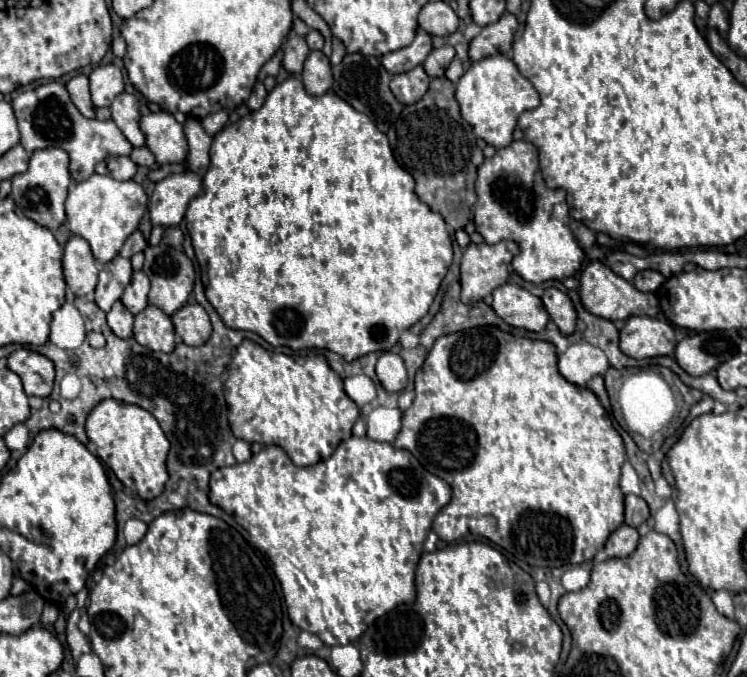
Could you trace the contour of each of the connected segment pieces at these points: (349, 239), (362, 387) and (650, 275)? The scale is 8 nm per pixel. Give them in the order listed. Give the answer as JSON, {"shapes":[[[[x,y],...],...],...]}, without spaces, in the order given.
{"shapes":[[[[290,76],[276,84],[260,110],[246,114],[234,124],[228,124],[214,136],[210,150],[210,168],[204,174],[204,194],[196,196],[186,212],[188,234],[196,250],[196,260],[202,272],[206,298],[216,308],[224,324],[236,330],[250,330],[260,334],[272,346],[286,346],[292,350],[326,348],[340,354],[346,362],[378,350],[392,350],[398,336],[428,314],[440,282],[452,264],[452,240],[444,218],[428,204],[420,202],[414,192],[412,176],[396,162],[386,134],[382,134],[368,116],[356,112],[348,102],[340,100],[332,90],[322,96],[310,96],[300,78]]],[[[364,374],[344,378],[344,390],[358,406],[364,406],[364,404],[368,404],[368,402],[372,402],[376,398],[374,382]]],[[[656,270],[638,272],[636,278],[634,278],[634,286],[636,286],[640,292],[656,292],[662,282],[664,282],[664,276],[662,276],[660,272],[656,272]]]]}

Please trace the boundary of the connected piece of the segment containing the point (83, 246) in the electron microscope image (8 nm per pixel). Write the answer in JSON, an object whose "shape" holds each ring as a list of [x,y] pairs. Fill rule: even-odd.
{"shape":[[[72,236],[64,246],[62,264],[66,284],[76,296],[88,296],[94,292],[98,282],[98,268],[94,262],[90,244],[80,236]]]}

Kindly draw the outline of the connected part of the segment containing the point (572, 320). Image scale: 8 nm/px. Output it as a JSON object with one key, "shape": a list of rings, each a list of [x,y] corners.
{"shape":[[[548,288],[542,296],[542,302],[544,302],[550,318],[560,328],[560,332],[564,336],[570,336],[576,330],[576,310],[574,310],[568,294],[560,292],[558,288]]]}

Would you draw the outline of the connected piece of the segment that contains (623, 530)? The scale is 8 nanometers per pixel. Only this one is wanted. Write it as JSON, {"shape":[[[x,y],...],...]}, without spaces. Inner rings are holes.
{"shape":[[[622,524],[618,530],[610,534],[604,550],[608,556],[626,558],[636,550],[636,546],[638,546],[638,530],[628,524]]]}

